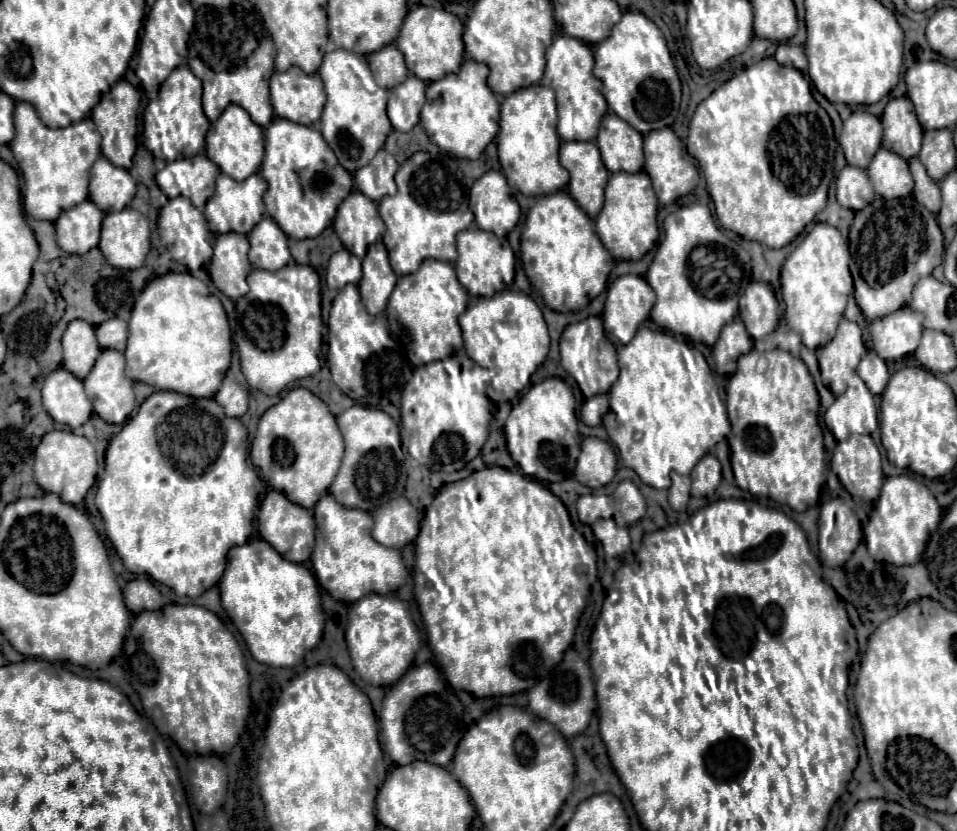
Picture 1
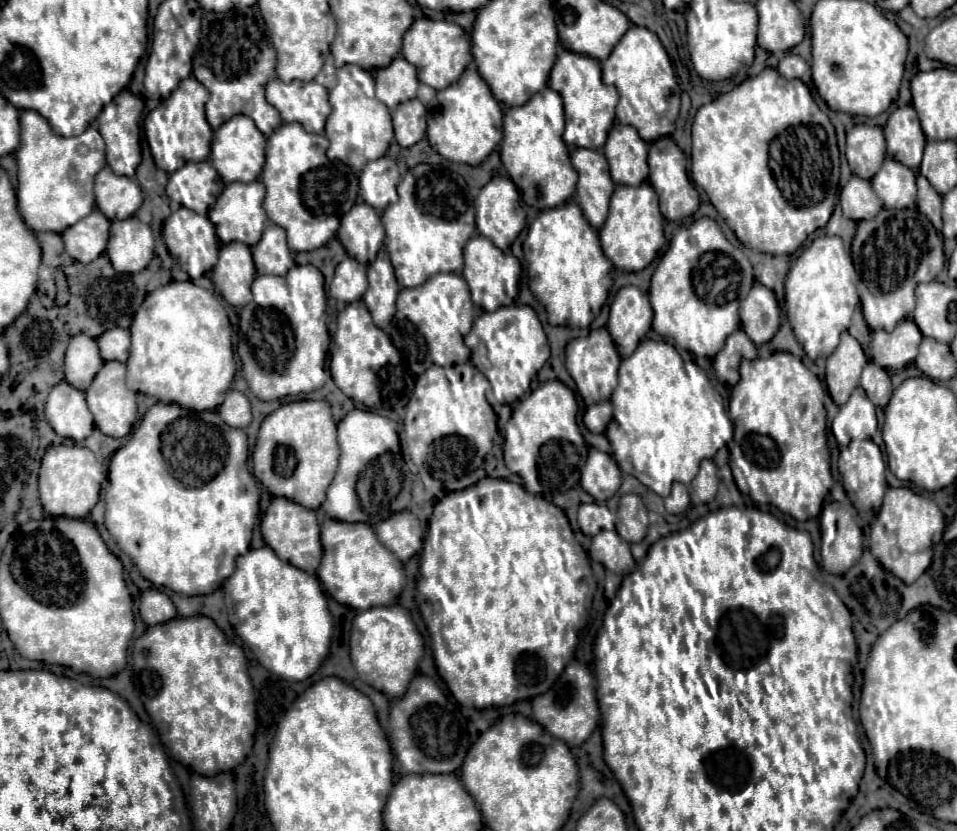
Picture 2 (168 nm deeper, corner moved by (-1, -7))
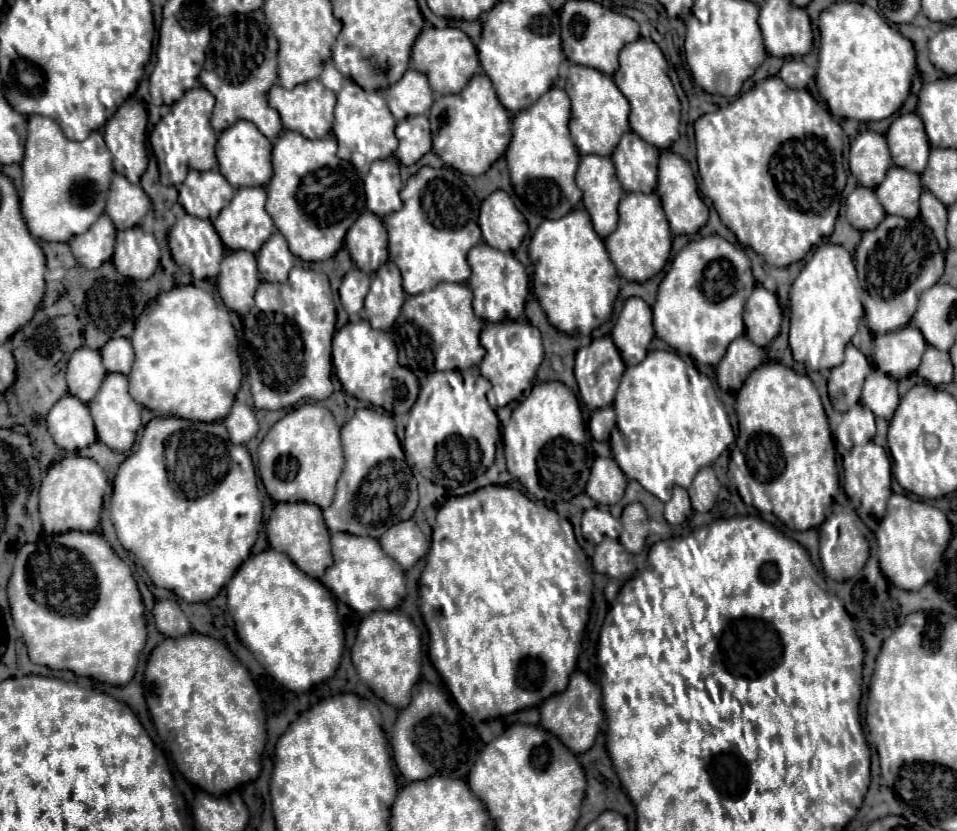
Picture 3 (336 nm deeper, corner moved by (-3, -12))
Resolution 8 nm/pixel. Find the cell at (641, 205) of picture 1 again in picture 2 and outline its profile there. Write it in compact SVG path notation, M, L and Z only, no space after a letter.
M643 183L639 187L619 185L615 187L615 193L611 195L609 203L609 217L599 229L601 247L603 253L609 257L609 261L621 269L621 271L641 271L645 269L659 253L659 249L665 243L663 235L663 215L659 211L657 193L649 183Z

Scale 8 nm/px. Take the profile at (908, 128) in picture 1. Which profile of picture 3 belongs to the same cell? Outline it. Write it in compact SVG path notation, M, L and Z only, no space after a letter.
M915 112L897 116L887 130L887 144L897 166L921 174L927 166L929 140L923 132L923 122Z

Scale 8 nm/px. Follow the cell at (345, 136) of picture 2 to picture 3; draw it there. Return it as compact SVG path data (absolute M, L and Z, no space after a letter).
M343 80L343 90L337 94L333 134L339 142L337 156L351 162L359 174L365 174L375 160L389 158L397 148L395 118L391 116L385 96L381 92L367 92L353 80Z

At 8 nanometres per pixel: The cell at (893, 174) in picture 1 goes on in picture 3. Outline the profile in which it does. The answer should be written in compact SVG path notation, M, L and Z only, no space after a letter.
M891 166L887 180L883 180L875 192L887 214L903 216L907 220L915 220L919 216L919 196L923 192L919 174Z

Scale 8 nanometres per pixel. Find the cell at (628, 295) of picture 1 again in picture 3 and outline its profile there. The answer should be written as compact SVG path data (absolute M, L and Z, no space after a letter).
M627 298L611 332L627 366L635 366L645 358L653 336L651 308L641 298Z

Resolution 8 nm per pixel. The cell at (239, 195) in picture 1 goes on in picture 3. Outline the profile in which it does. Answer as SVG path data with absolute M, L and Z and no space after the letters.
M239 188L231 200L231 204L227 208L223 208L223 212L217 216L215 230L219 232L223 244L229 250L247 250L247 252L257 252L267 238L273 234L273 220L271 216L267 216L265 212L265 200L267 200L267 192L265 188Z

